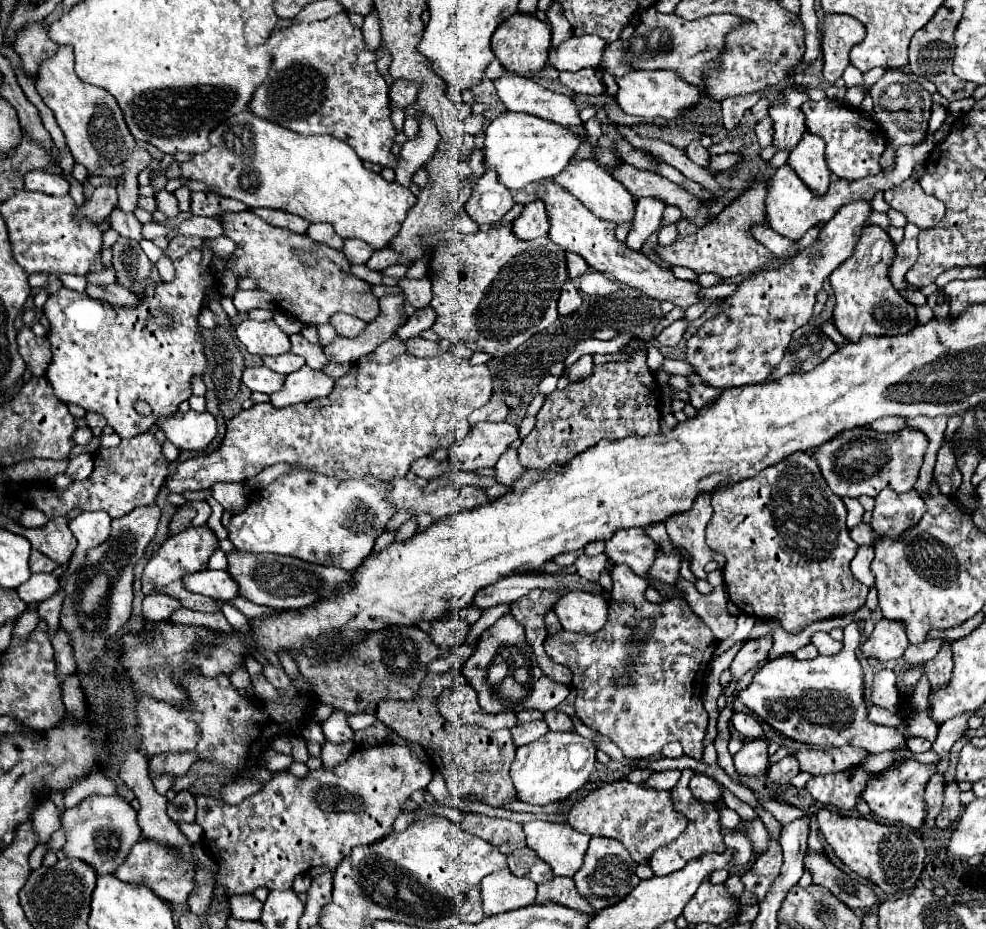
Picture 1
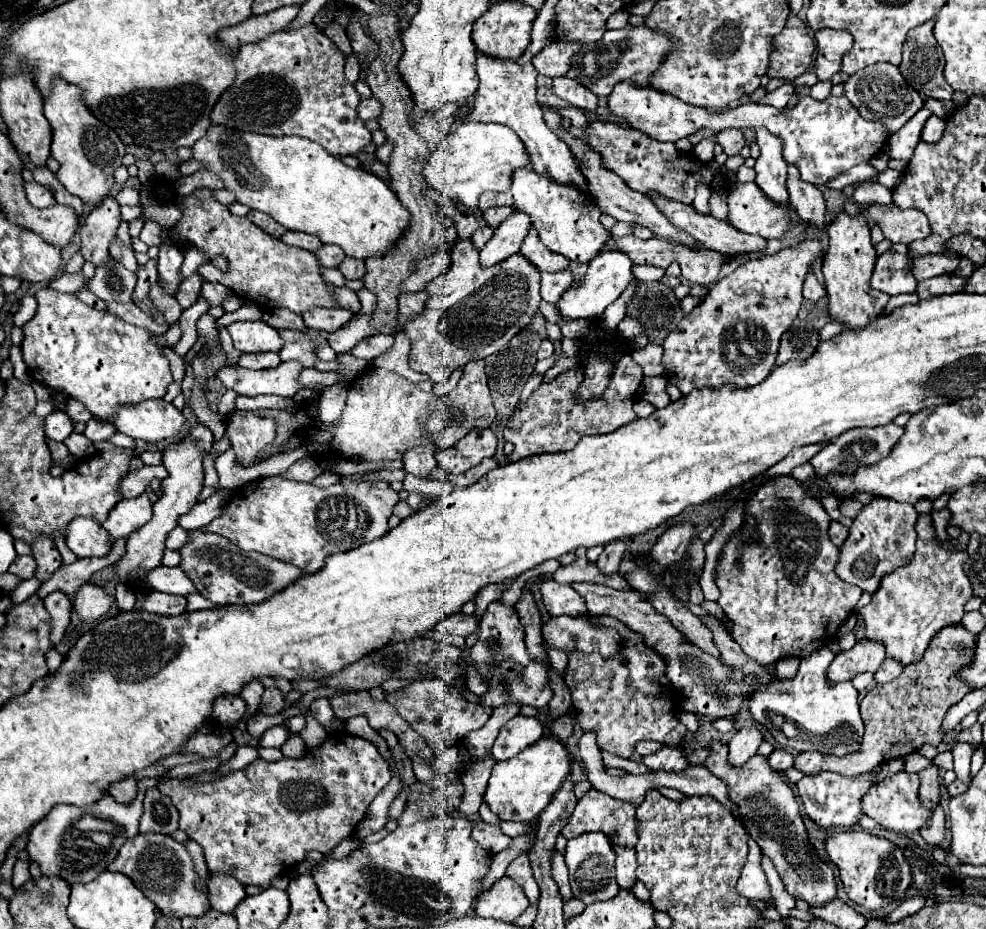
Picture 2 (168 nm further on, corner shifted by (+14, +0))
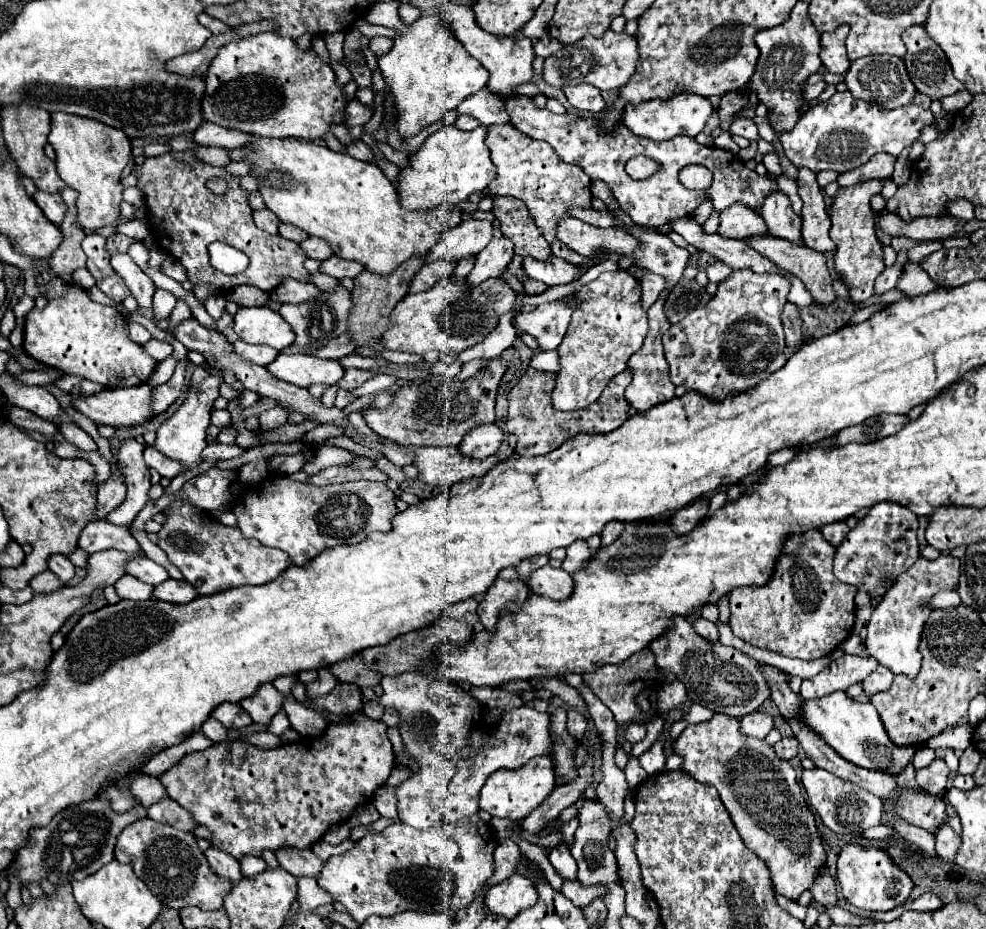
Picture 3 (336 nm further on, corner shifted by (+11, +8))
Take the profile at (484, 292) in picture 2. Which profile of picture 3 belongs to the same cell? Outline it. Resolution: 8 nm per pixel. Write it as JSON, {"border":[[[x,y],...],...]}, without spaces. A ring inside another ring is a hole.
{"border":[[[447,277],[425,293],[409,293],[403,297],[403,301],[391,311],[391,329],[381,337],[381,341],[391,351],[407,351],[417,355],[435,351],[439,355],[459,355],[467,347],[481,343],[489,333],[493,333],[501,315],[515,309],[515,299],[517,291],[511,289],[511,285],[501,277],[487,279],[487,283],[479,283],[479,287],[467,287],[465,279]]]}

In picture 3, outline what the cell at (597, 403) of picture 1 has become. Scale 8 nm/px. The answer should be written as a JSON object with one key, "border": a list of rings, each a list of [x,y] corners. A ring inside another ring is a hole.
{"border":[[[527,369],[521,381],[509,391],[509,417],[507,417],[507,431],[517,435],[517,455],[533,457],[533,455],[547,455],[549,451],[561,447],[567,439],[575,437],[577,433],[607,433],[617,429],[627,417],[631,403],[625,399],[625,387],[631,383],[631,371],[623,371],[609,381],[603,395],[617,395],[617,399],[599,399],[587,409],[581,411],[555,411],[551,407],[551,391],[555,389],[555,375]]]}

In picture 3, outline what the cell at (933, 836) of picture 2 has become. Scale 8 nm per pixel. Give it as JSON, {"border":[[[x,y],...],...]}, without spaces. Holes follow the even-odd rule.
{"border":[[[941,823],[939,825],[939,831],[935,833],[935,843],[937,843],[937,855],[943,859],[943,861],[953,861],[959,845],[961,845],[961,837],[947,825],[947,823]]]}

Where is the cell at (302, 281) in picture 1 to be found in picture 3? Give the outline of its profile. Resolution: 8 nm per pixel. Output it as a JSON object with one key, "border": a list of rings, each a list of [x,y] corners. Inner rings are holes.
{"border":[[[169,151],[157,157],[147,157],[143,165],[133,169],[139,175],[137,187],[145,193],[147,219],[155,243],[171,253],[187,269],[187,277],[193,285],[211,283],[225,291],[237,285],[255,285],[261,291],[271,293],[283,279],[291,277],[297,281],[311,283],[311,273],[305,269],[303,249],[295,241],[287,241],[281,235],[267,235],[253,223],[253,211],[247,203],[249,193],[239,187],[239,177],[229,175],[223,167],[211,167],[193,157],[193,151]],[[213,177],[225,177],[229,183],[227,193],[215,195],[207,189],[207,181]],[[213,241],[227,243],[241,249],[249,257],[249,267],[241,275],[225,275],[209,265],[207,245]]]}

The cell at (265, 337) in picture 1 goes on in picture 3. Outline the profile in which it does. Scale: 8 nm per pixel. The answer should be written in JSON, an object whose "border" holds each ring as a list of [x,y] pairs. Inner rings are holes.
{"border":[[[241,307],[235,315],[235,333],[247,343],[265,343],[277,351],[295,341],[291,325],[269,307]]]}

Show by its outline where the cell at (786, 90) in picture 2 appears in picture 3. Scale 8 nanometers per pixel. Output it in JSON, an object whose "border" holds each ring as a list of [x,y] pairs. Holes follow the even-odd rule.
{"border":[[[813,73],[807,81],[805,81],[805,85],[803,85],[803,95],[805,95],[805,99],[807,101],[811,101],[811,99],[817,99],[819,95],[821,95],[821,91],[825,89],[825,81],[823,81],[823,77],[821,77],[821,73]]]}

